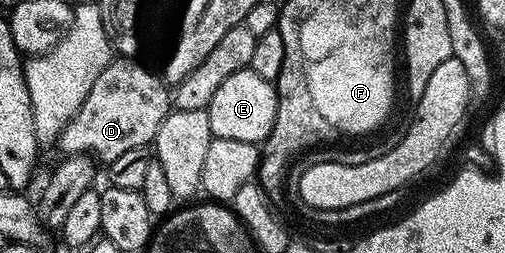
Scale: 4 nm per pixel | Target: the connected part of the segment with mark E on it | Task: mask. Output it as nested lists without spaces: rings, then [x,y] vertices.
[[[251,67],[237,70],[213,94],[213,102],[206,108],[209,126],[214,138],[234,138],[236,142],[253,142],[262,145],[273,130],[277,118],[278,94],[272,81],[253,74]]]

